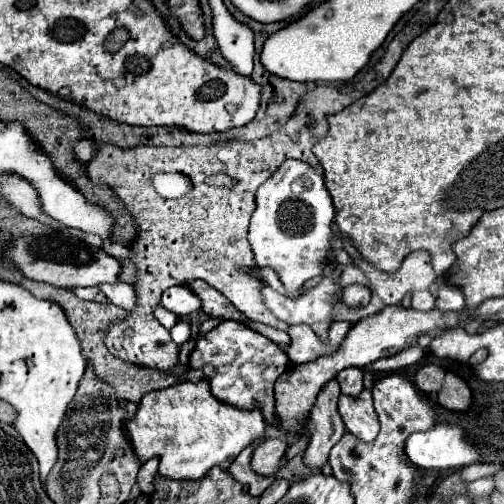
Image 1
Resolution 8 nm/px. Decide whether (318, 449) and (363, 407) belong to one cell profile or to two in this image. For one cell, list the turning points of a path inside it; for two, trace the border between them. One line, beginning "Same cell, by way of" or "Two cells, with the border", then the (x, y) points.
Two cells, with the border (341, 394), (338, 399), (337, 408), (340, 412), (340, 415), (342, 416), (342, 421), (344, 421), (347, 430)

